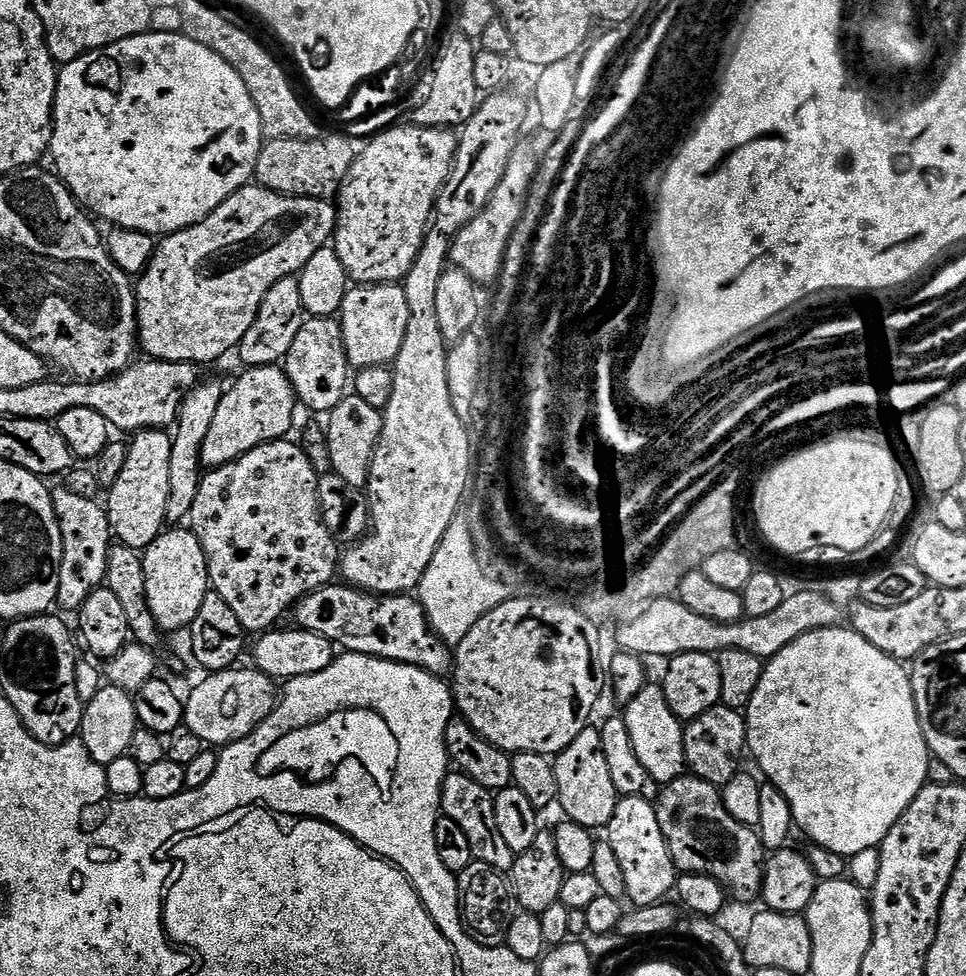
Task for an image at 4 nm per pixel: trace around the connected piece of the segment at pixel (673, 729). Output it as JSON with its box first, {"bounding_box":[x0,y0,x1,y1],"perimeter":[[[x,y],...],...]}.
{"bounding_box":[623,683,688,786],"perimeter":[[[645,683],[641,692],[623,709],[626,730],[630,730],[630,742],[634,742],[634,754],[642,761],[642,766],[650,770],[650,778],[663,786],[685,775],[688,759],[684,749],[685,725],[670,710],[666,694],[659,683]]]}

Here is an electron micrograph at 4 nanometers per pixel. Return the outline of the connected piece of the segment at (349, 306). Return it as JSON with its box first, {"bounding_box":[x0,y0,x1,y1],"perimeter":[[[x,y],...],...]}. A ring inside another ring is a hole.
{"bounding_box":[338,283,408,369],"perimeter":[[[403,283],[356,284],[349,287],[338,319],[348,362],[353,369],[391,365],[398,350],[402,350],[402,338],[406,338],[408,307]]]}

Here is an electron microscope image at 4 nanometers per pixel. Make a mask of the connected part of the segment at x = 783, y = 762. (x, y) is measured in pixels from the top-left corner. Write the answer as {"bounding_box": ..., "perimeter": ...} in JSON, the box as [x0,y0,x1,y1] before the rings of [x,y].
{"bounding_box":[746,626,930,858],"perimeter":[[[848,626],[823,628],[802,634],[790,646],[786,646],[779,654],[773,656],[764,665],[762,682],[758,682],[758,690],[754,690],[754,698],[750,698],[746,709],[746,723],[748,726],[747,751],[752,752],[758,767],[764,771],[763,779],[773,784],[782,794],[786,794],[786,802],[790,802],[792,819],[795,827],[800,828],[812,839],[811,843],[817,848],[834,850],[834,854],[851,858],[867,848],[875,849],[886,838],[886,834],[902,818],[906,806],[914,802],[914,798],[921,792],[924,785],[929,783],[928,764],[930,753],[924,731],[918,718],[918,710],[914,702],[912,677],[909,669],[901,661],[894,659],[890,654],[882,654],[878,646],[870,646],[862,634],[852,631]]]}

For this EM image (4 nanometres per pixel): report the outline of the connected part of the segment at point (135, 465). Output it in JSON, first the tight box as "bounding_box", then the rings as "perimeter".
{"bounding_box":[106,428,172,550],"perimeter":[[[150,428],[146,432],[137,432],[128,444],[126,466],[118,474],[118,482],[107,493],[106,507],[112,535],[117,541],[137,550],[149,548],[166,528],[166,498],[170,495],[170,450],[172,437],[167,431]]]}

